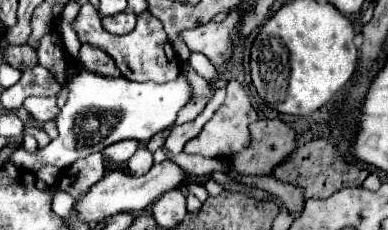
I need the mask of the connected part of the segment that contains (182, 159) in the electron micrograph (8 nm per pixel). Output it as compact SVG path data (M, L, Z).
M166 150L166 156L174 162L178 162L186 172L194 174L194 176L206 176L206 174L212 174L212 172L224 172L226 170L226 164L222 160L214 160L214 158L204 158L204 156L198 156L198 154L172 154L170 150Z

